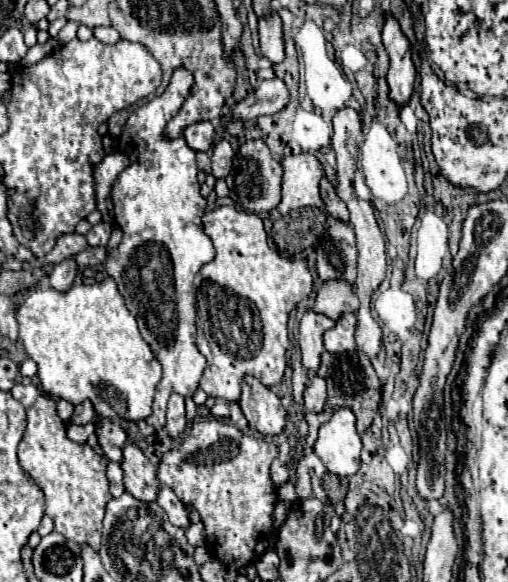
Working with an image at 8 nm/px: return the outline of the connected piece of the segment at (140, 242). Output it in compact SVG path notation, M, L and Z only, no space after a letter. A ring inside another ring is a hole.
M178 67L174 69L168 89L128 117L118 137L118 151L128 155L130 165L118 175L112 187L116 213L114 221L122 229L124 237L120 245L108 255L106 273L116 281L128 311L136 317L144 341L150 345L164 371L162 381L156 387L152 415L146 419L146 423L156 431L164 429L166 425L168 397L172 393L192 397L198 389L202 371L206 369L206 359L198 351L194 339L194 275L202 265L214 259L216 251L202 227L206 199L200 195L200 183L196 179L196 153L186 145L184 137L164 137L166 123L178 113L190 95L192 85L192 73L184 67ZM158 243L162 247L160 251L166 253L158 253Z

